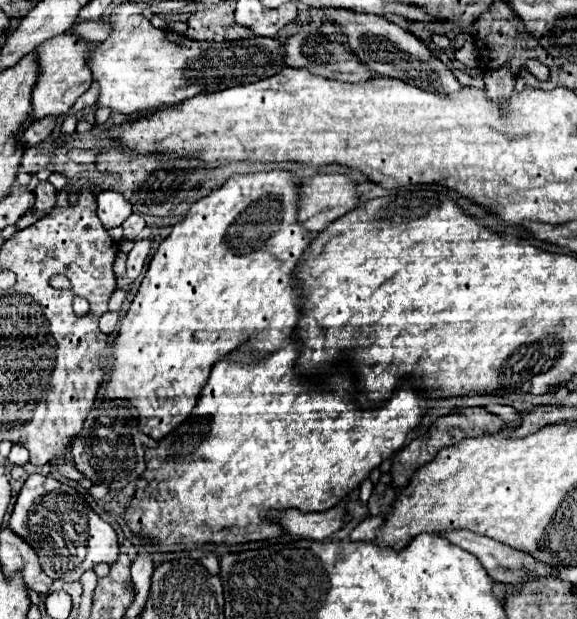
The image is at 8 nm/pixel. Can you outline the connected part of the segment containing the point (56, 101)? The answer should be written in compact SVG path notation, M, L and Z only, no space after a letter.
M63 33L55 39L49 39L47 43L41 43L33 55L39 57L39 77L31 93L31 105L33 105L33 121L39 121L49 115L65 115L75 101L91 87L93 77L85 63L87 55L87 43L77 39L73 33Z

